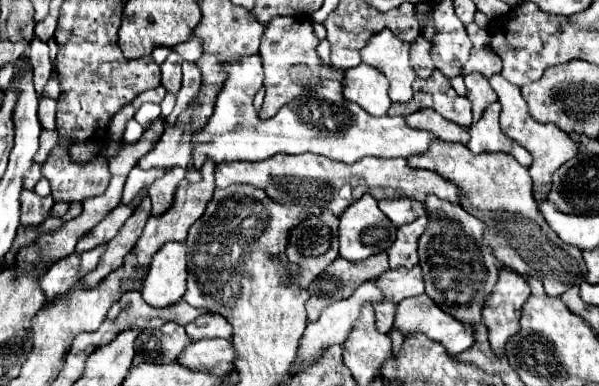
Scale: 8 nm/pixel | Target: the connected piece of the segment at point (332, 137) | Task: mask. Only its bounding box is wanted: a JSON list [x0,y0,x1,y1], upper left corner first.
[139,55,435,169]

